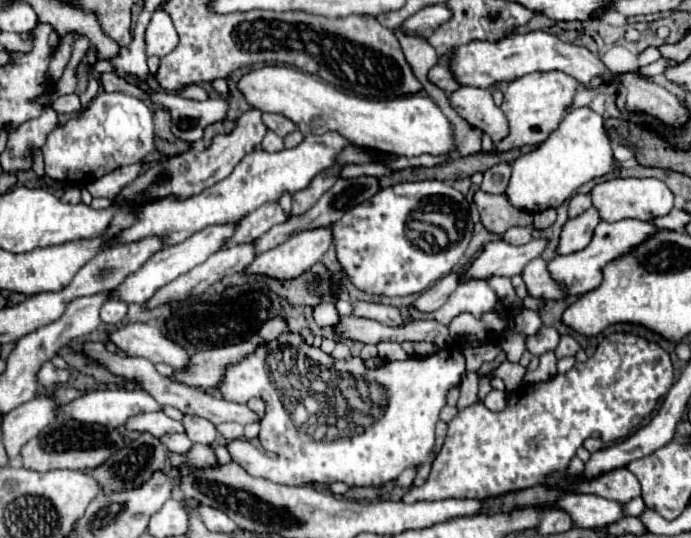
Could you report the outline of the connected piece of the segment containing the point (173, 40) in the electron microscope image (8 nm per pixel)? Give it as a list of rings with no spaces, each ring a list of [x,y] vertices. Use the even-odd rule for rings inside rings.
[[[158,9],[146,27],[146,55],[168,55],[178,45],[178,33],[172,25],[170,15]]]

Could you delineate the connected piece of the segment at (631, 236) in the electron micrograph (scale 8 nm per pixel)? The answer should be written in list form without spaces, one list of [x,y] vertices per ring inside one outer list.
[[[622,219],[620,223],[600,221],[596,225],[594,237],[588,243],[588,247],[582,249],[582,251],[572,253],[572,255],[554,257],[548,263],[548,273],[568,295],[584,295],[586,291],[592,291],[592,289],[596,289],[600,285],[604,263],[628,253],[632,247],[636,247],[638,243],[642,243],[644,239],[648,239],[648,235],[654,235],[656,231],[658,231],[658,227],[652,227],[652,223],[638,221],[638,219]]]

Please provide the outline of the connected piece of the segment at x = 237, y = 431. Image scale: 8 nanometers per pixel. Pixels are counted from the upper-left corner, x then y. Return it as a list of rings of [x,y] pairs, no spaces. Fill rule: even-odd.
[[[220,423],[220,425],[216,425],[216,429],[228,441],[234,441],[234,439],[242,439],[244,437],[244,427],[240,423]]]

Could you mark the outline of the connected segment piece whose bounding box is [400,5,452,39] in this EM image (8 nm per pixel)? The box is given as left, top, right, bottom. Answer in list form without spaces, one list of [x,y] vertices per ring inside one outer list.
[[[432,5],[432,7],[424,7],[420,9],[416,15],[408,17],[402,25],[400,31],[404,35],[414,35],[414,37],[422,37],[428,39],[436,27],[440,27],[440,23],[448,21],[452,17],[452,13],[448,11],[446,5]]]

